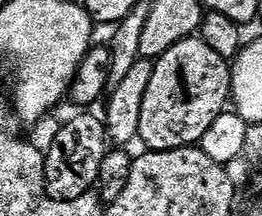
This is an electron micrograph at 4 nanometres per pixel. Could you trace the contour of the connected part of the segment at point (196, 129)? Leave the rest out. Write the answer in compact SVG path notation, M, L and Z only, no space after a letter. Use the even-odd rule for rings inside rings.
M192 37L177 41L159 59L154 60L153 78L149 80L149 89L145 89L145 101L141 101L141 125L139 126L140 144L149 151L172 151L182 147L199 145L209 125L217 120L219 114L226 112L231 97L232 64L223 59L214 49L209 49L201 37Z

